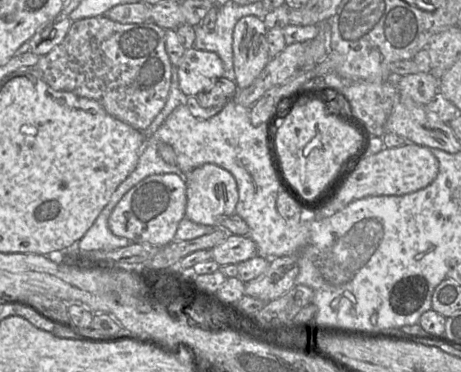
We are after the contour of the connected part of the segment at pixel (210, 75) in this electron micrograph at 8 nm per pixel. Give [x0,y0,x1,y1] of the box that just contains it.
[178,48,225,97]

